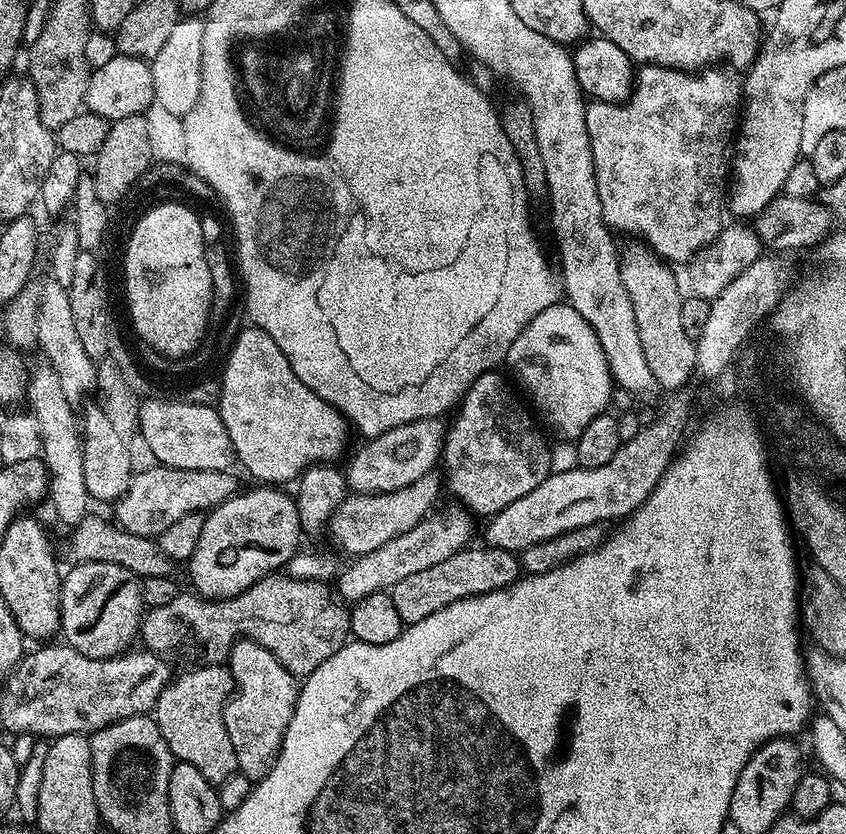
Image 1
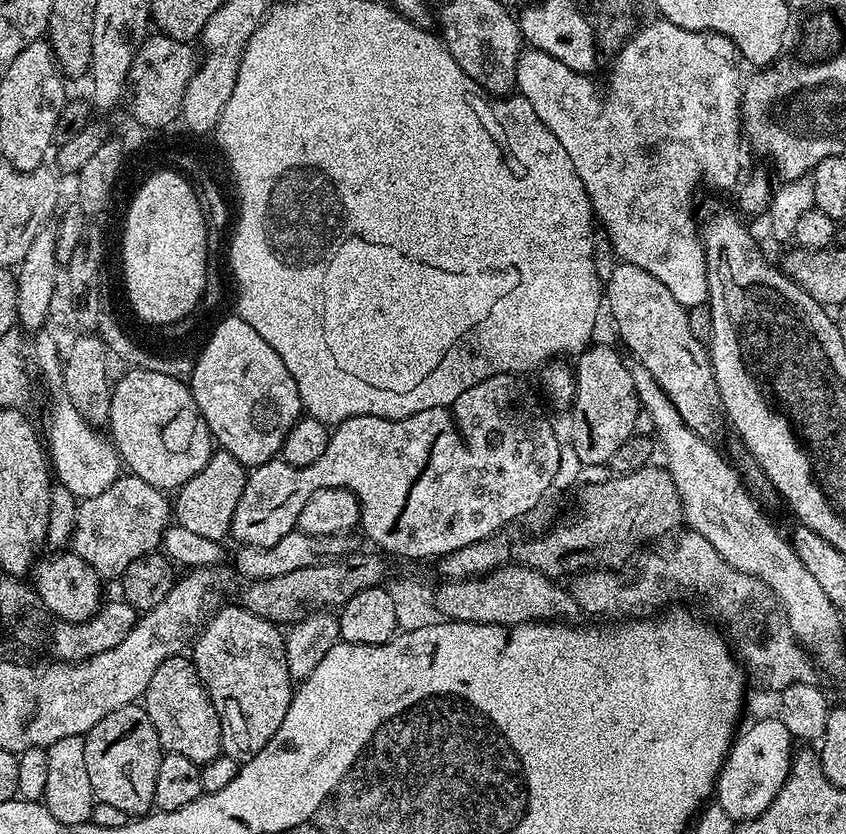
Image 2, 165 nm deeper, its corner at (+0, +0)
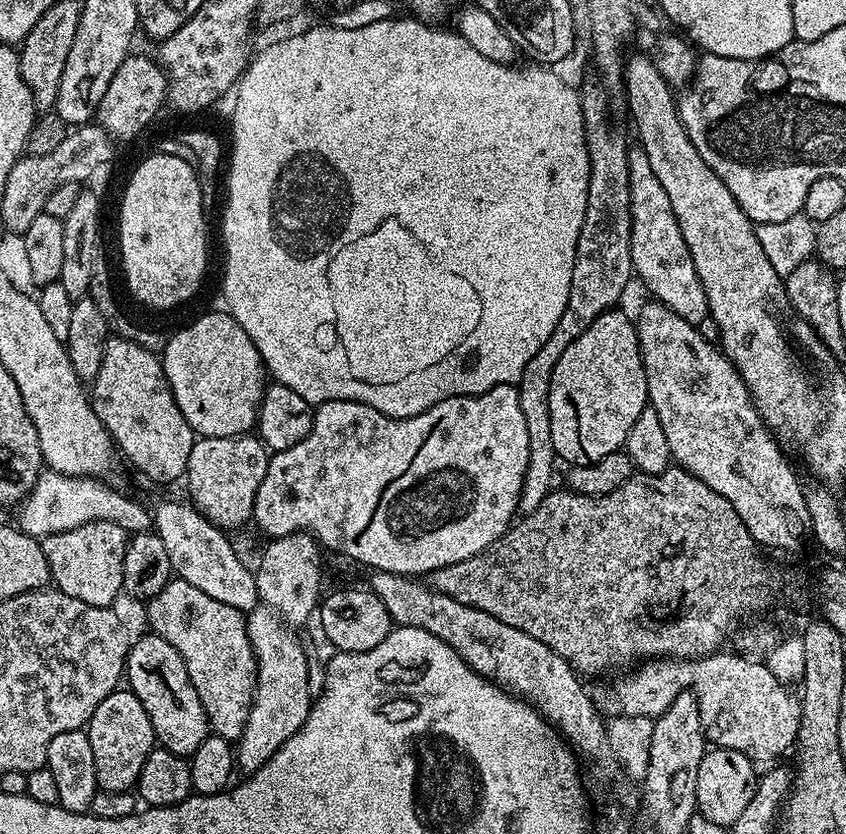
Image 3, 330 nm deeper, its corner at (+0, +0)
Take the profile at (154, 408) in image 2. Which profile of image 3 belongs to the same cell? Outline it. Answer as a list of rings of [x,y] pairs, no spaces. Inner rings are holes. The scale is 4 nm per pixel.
[[[113,335],[102,354],[102,366],[98,368],[95,380],[90,384],[92,408],[98,418],[112,435],[113,441],[124,456],[144,476],[152,480],[176,480],[185,475],[190,462],[190,450],[197,442],[197,435],[178,410],[174,394],[168,385],[164,365],[157,353],[144,349],[138,342],[128,340],[120,335]]]

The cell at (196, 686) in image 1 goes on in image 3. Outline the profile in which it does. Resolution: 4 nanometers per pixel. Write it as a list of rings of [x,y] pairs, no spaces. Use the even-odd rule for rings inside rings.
[[[147,635],[141,640],[133,639],[127,649],[127,687],[138,698],[138,702],[142,702],[156,735],[156,744],[174,754],[190,758],[210,735],[206,710],[202,710],[202,698],[198,698],[198,690],[194,690],[190,674],[186,674],[186,662],[182,662],[182,654],[178,654],[178,650],[174,650],[174,646],[170,646],[170,642],[162,637]]]

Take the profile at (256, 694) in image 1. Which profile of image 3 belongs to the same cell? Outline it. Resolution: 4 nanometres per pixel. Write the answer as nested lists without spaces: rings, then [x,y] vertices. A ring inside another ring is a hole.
[[[179,578],[168,581],[157,596],[147,601],[148,624],[153,633],[170,642],[178,654],[182,654],[182,662],[186,662],[186,674],[190,674],[190,682],[194,682],[194,690],[198,690],[198,698],[202,698],[202,710],[206,710],[208,727],[213,733],[230,742],[239,741],[248,725],[248,715],[252,709],[252,695],[256,689],[256,655],[248,637],[248,621],[245,613],[234,606],[214,601],[202,590],[196,589]]]

